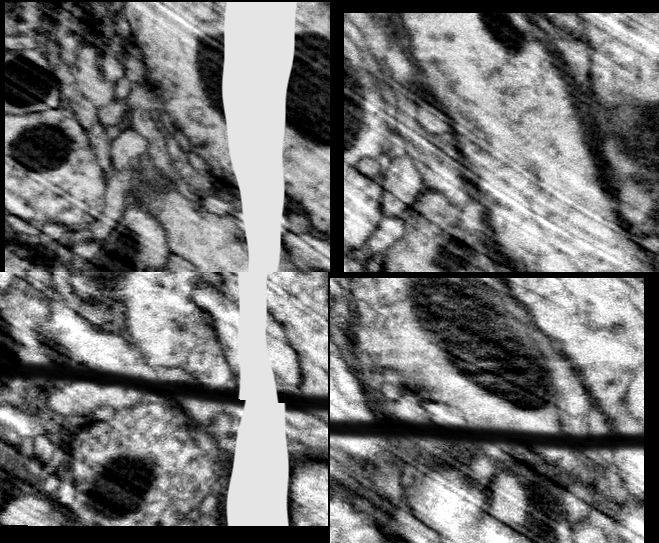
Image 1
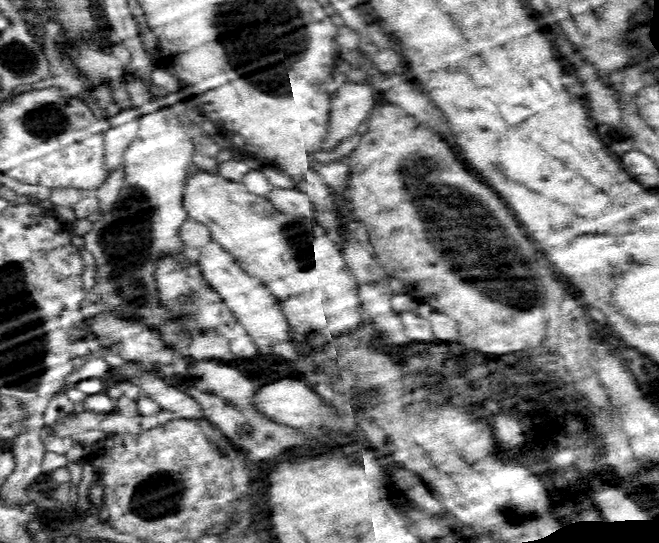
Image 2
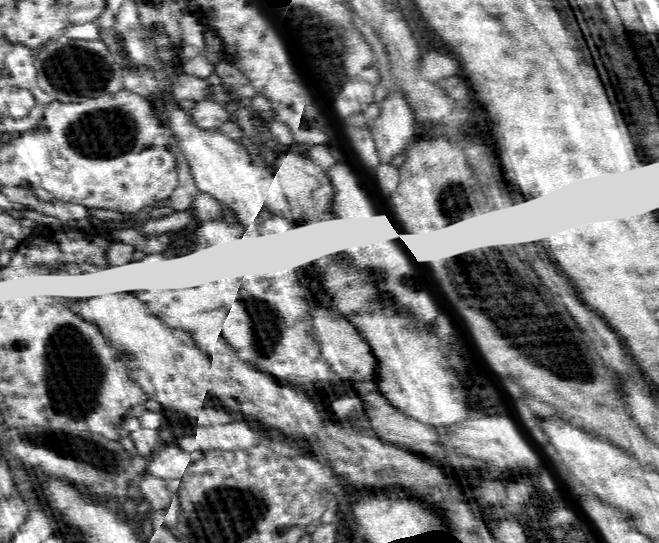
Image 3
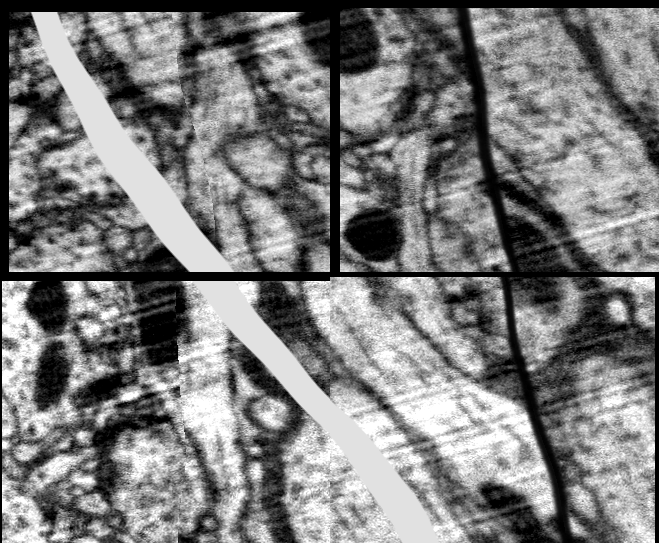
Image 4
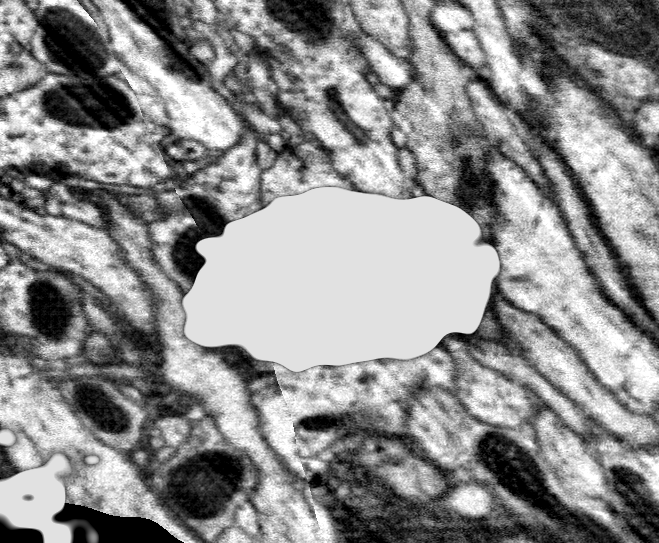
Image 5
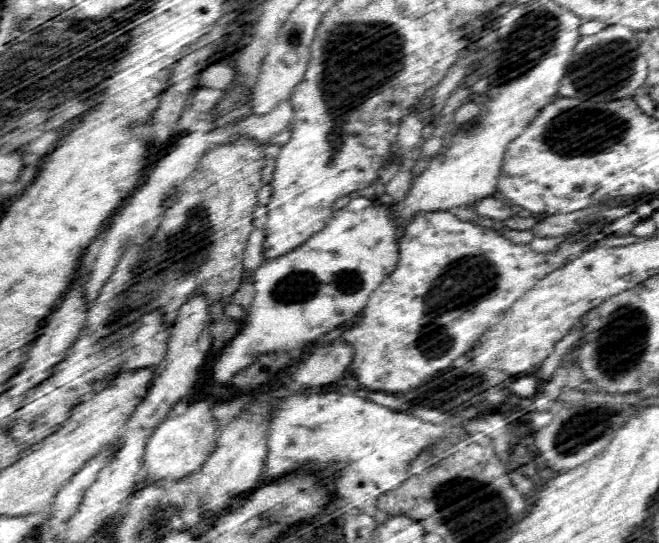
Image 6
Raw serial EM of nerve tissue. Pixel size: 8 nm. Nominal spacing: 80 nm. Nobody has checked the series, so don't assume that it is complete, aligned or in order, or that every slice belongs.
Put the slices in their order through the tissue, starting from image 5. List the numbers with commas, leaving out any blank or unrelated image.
5, 6, 3, 1, 2, 4

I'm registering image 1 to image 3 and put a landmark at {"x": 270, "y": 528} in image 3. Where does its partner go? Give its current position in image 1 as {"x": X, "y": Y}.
{"x": 161, "y": 504}

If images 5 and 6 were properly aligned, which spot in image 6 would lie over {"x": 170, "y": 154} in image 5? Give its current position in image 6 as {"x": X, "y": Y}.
{"x": 494, "y": 212}

